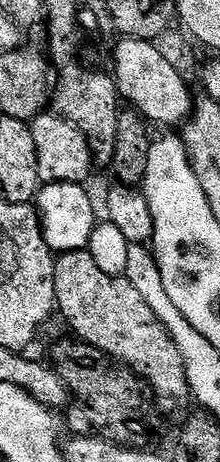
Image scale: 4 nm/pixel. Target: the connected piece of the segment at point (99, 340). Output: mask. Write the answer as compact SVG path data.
M89 249L84 251L64 251L54 260L54 302L57 310L62 311L66 323L71 327L73 334L81 342L91 343L96 349L100 349L105 355L109 355L131 371L137 373L148 384L151 391L160 400L163 412L178 411L187 402L191 402L192 396L188 377L184 369L184 357L180 357L180 349L176 349L176 341L168 333L158 314L140 297L140 292L121 275L109 275L96 265L94 254Z

